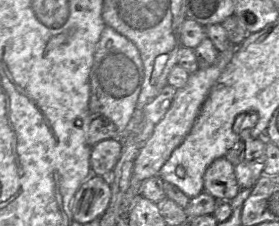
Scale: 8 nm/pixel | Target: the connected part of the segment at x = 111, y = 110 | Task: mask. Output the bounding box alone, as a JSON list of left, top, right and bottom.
[90,26,143,137]

